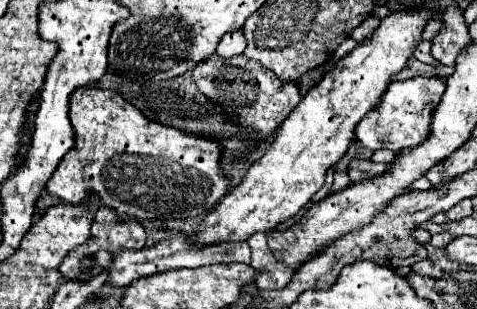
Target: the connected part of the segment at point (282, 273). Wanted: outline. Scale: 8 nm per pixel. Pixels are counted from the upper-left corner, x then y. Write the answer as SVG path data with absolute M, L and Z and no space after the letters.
M257 232L247 238L247 244L251 248L251 266L257 270L255 284L261 290L281 290L283 286L289 284L293 270L277 262L267 248L265 234Z

